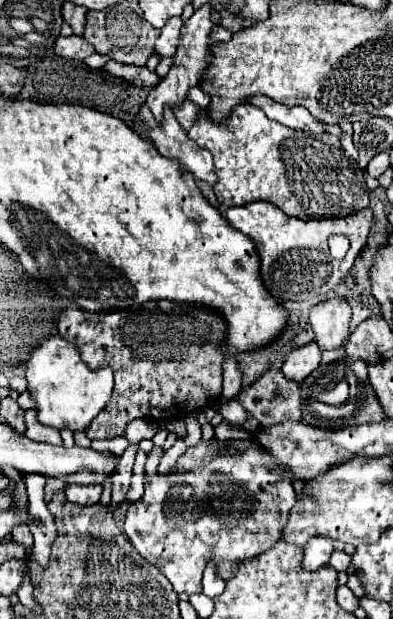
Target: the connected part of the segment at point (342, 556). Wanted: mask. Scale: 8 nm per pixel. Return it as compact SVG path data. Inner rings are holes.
M336 551L330 559L330 565L336 569L336 571L346 571L350 567L350 555L344 553L344 551Z

